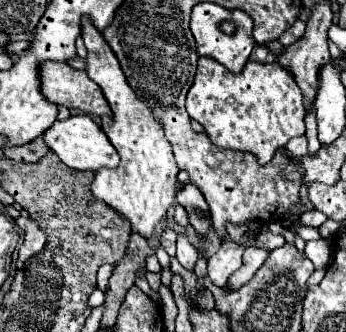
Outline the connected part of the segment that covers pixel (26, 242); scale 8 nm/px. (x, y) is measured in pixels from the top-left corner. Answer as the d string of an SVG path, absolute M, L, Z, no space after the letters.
M19 218L17 226L23 232L23 244L19 248L19 260L27 262L31 256L39 254L45 246L45 232L35 226L31 218Z

